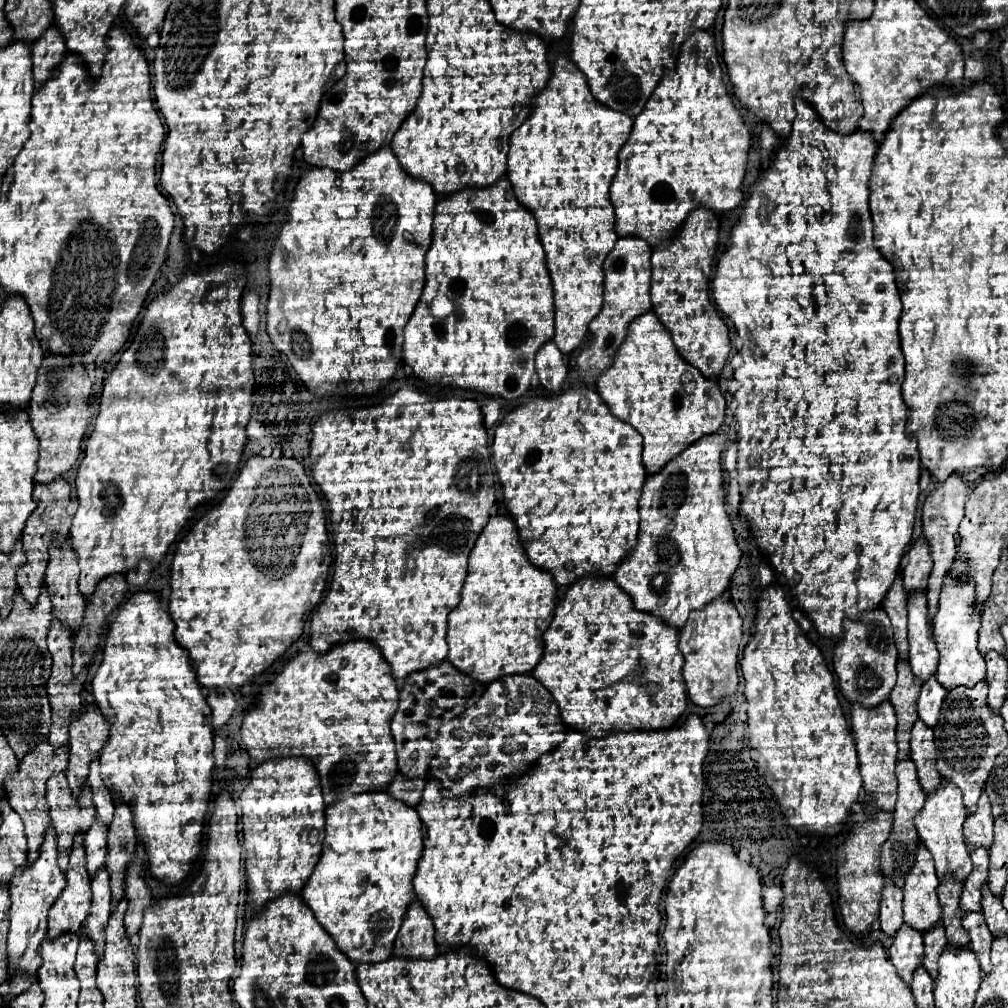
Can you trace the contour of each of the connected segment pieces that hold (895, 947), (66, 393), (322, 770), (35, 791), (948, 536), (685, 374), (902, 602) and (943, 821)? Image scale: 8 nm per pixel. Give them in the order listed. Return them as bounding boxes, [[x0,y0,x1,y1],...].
[[888,924,924,986],[28,354,96,484],[242,640,398,804],[4,764,66,864],[922,474,968,620],[596,312,726,474],[882,574,908,658],[914,780,972,882]]

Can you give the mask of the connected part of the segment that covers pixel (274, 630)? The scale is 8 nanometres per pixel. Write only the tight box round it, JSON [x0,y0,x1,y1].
[170,456,332,692]

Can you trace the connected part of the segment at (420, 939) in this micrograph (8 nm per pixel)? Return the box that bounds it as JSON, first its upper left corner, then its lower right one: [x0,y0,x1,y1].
[392,900,438,960]

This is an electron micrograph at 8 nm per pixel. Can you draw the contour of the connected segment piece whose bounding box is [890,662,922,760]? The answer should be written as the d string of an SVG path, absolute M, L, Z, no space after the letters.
M898 662L898 682L890 694L890 704L894 706L898 716L898 760L910 756L910 730L918 720L916 700L920 694L920 686L922 682L912 674L908 662Z

